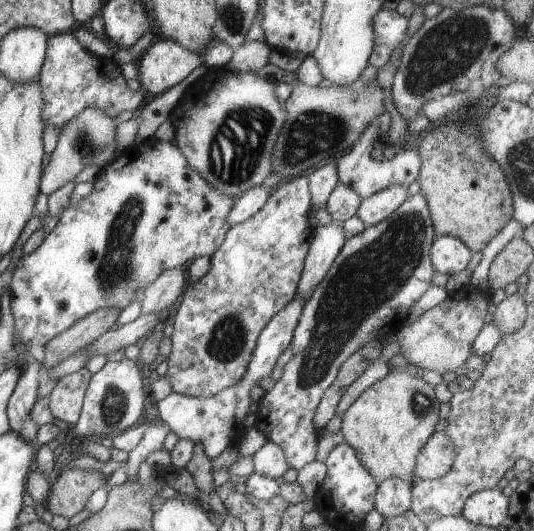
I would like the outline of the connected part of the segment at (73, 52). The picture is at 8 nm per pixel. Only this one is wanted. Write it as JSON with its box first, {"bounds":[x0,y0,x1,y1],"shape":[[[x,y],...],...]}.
{"bounds":[37,33,144,132],"shape":[[[72,33],[48,36],[46,57],[37,81],[42,100],[40,119],[45,127],[60,132],[84,107],[96,108],[110,119],[118,118],[124,111],[134,113],[144,104],[144,94],[141,91],[133,92],[130,90],[126,86],[126,81],[122,77],[120,66],[112,58],[101,58],[88,52]]]}

